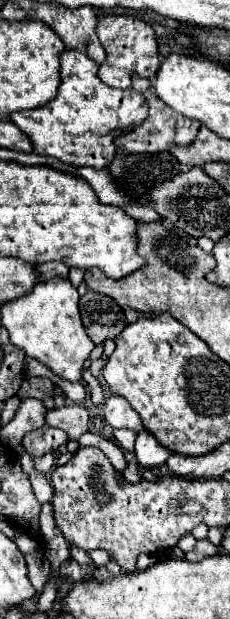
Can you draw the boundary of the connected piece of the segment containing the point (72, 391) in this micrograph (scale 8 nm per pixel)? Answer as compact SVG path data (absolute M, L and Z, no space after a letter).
M60 380L60 388L64 390L64 394L72 400L72 402L76 402L76 404L86 404L88 402L88 390L80 384L80 382L62 382Z

